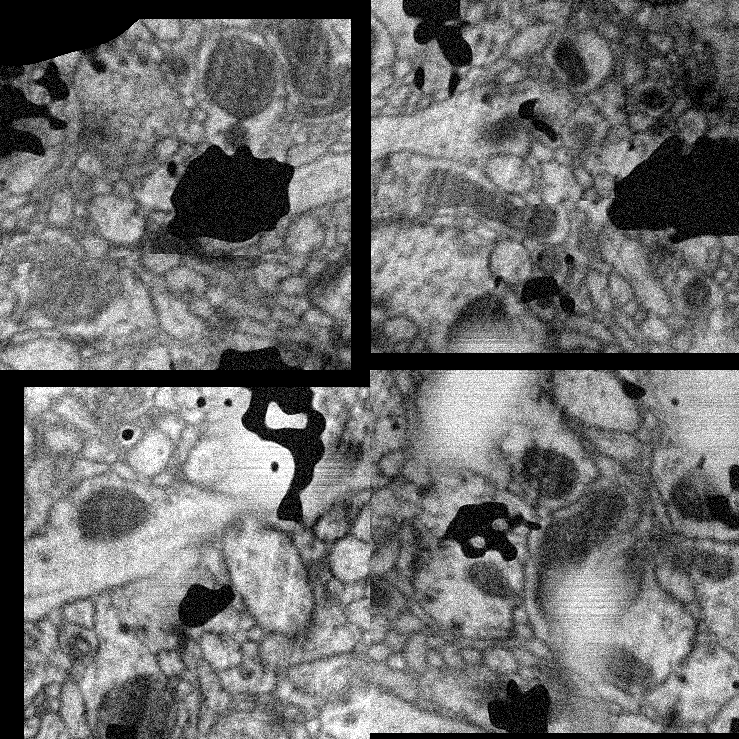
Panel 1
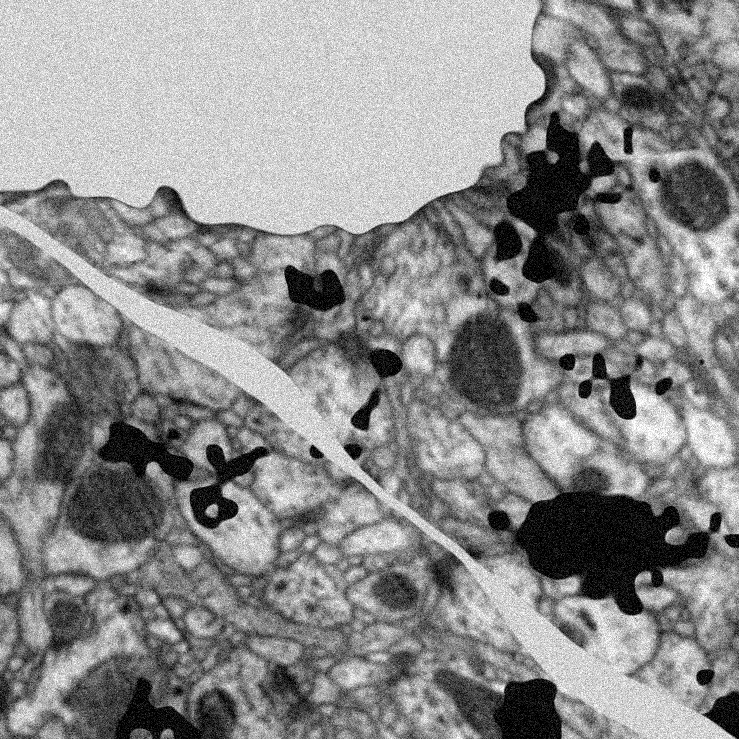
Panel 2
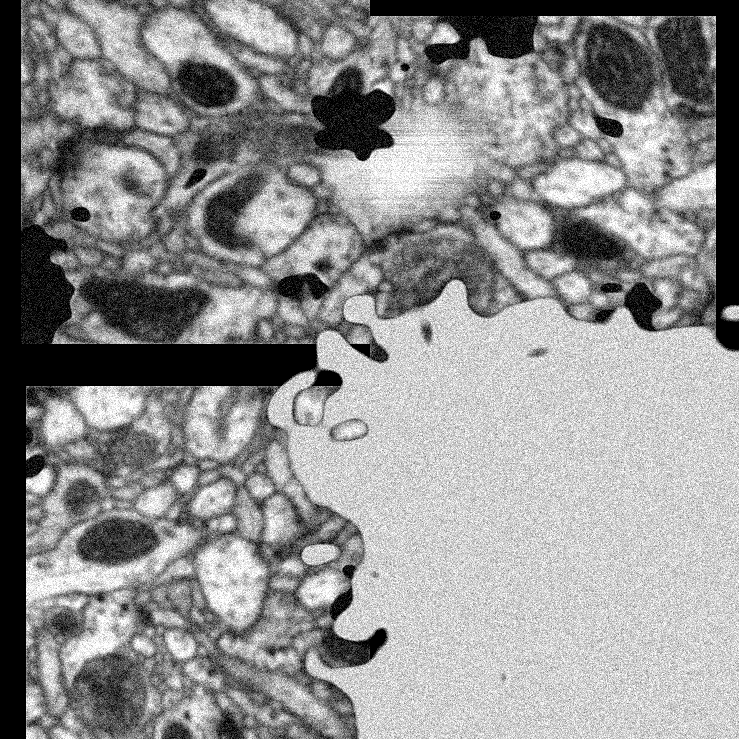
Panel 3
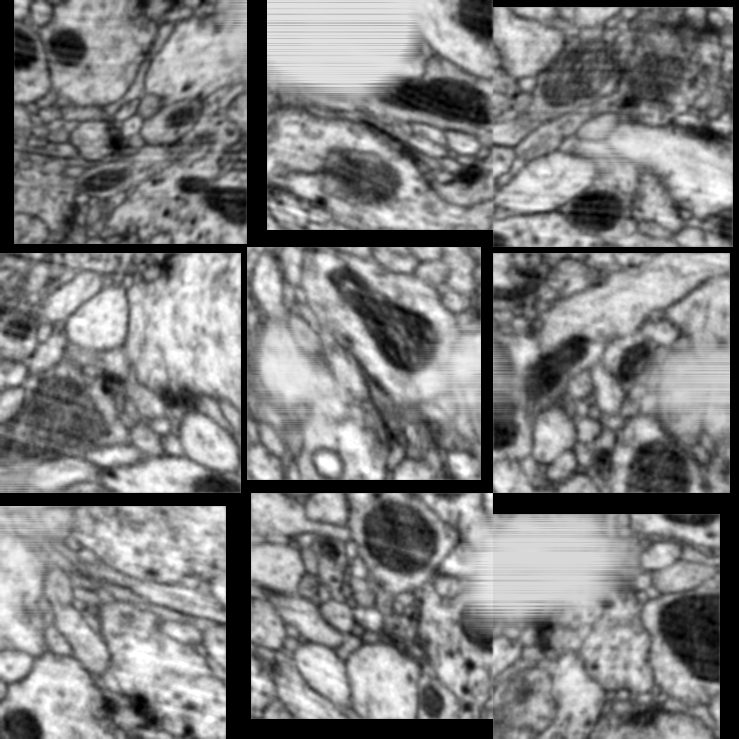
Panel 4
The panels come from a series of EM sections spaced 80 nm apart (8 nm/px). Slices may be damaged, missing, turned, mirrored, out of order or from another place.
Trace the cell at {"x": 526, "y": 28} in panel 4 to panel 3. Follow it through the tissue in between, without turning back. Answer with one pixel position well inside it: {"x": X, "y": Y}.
{"x": 115, "y": 24}

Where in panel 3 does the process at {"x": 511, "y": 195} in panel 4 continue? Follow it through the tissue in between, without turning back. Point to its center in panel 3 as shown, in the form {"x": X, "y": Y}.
{"x": 251, "y": 214}

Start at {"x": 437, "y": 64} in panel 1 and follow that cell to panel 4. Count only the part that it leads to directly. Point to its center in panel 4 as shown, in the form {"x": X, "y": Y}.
{"x": 683, "y": 576}

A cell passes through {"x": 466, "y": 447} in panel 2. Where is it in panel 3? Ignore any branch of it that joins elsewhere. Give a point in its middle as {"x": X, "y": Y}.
{"x": 80, "y": 41}

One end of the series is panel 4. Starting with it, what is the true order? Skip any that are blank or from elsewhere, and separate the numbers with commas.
4, 2, 3, 1

